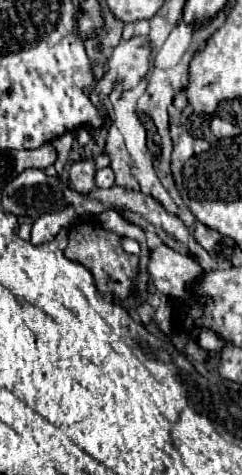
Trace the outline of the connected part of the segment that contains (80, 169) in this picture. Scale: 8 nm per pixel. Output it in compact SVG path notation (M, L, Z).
M106 154L97 155L93 159L81 159L81 161L75 161L71 165L71 171L69 171L69 179L71 179L71 185L75 187L75 191L87 195L91 189L95 189L95 171L105 167L105 164L110 164L111 160Z

